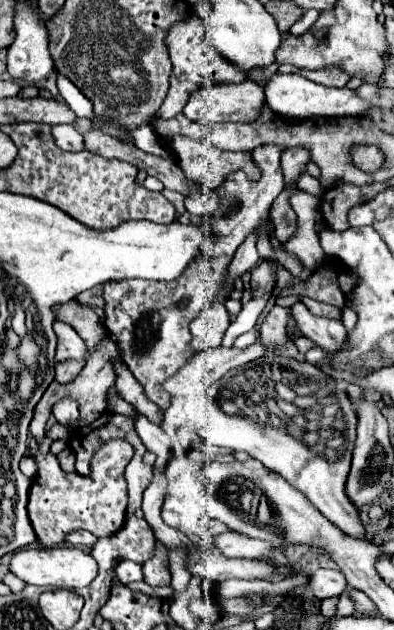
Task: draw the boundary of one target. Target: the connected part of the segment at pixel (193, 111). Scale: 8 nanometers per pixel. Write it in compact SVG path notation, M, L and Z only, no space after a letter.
M245 80L241 84L219 84L213 88L201 88L195 98L189 98L183 114L195 122L253 122L259 118L265 106L265 92L259 82Z

